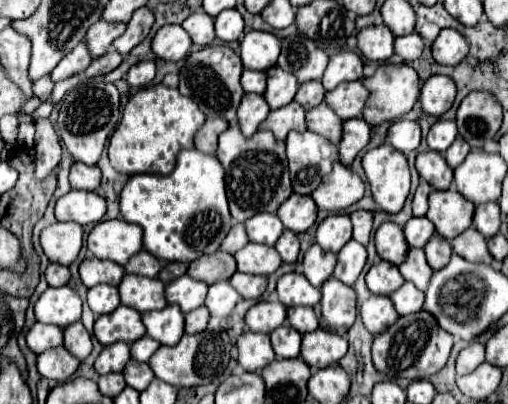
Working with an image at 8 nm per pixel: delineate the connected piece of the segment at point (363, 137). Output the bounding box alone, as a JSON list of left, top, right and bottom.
[340,119,370,165]

